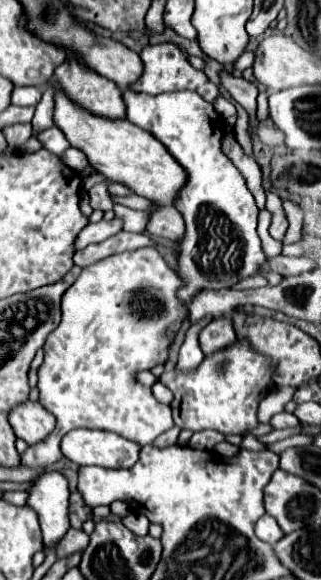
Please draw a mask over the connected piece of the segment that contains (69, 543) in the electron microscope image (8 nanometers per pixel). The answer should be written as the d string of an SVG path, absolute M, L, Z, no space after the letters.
M69 529L67 531L67 535L61 539L61 543L59 543L59 559L61 557L67 557L67 555L71 555L71 553L75 553L75 551L81 551L81 549L85 549L87 547L87 541L89 541L89 535L83 531L83 529Z

